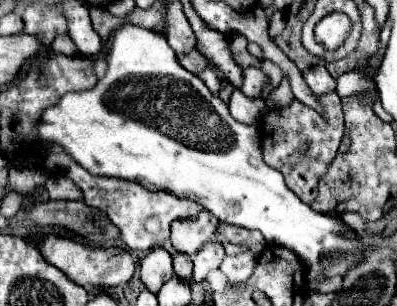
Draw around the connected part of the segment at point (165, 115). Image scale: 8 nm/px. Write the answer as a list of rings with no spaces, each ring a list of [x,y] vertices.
[[[124,22],[120,24],[114,34],[112,34],[112,42],[110,42],[110,48],[108,50],[108,70],[106,70],[106,76],[100,78],[96,82],[94,88],[90,90],[84,90],[84,92],[70,92],[70,94],[64,94],[60,98],[58,104],[54,106],[48,106],[44,112],[42,112],[42,118],[40,122],[36,124],[36,136],[38,136],[38,142],[40,144],[58,144],[60,148],[64,148],[64,152],[68,156],[74,158],[74,162],[78,162],[82,168],[86,168],[90,174],[94,176],[108,176],[108,178],[124,178],[124,180],[132,180],[132,182],[138,182],[142,184],[144,188],[152,190],[152,192],[170,192],[174,196],[180,196],[180,198],[188,198],[188,200],[196,200],[196,204],[204,206],[206,210],[210,210],[220,222],[226,222],[226,224],[234,224],[234,226],[242,226],[242,228],[250,228],[250,230],[260,230],[262,236],[266,238],[268,244],[282,244],[282,246],[288,246],[292,248],[306,264],[308,268],[308,282],[312,284],[314,288],[314,282],[316,282],[316,276],[322,272],[326,276],[346,276],[348,268],[356,262],[356,256],[362,252],[362,242],[356,242],[356,238],[348,238],[344,236],[344,226],[340,226],[334,218],[326,216],[326,214],[320,214],[320,212],[314,212],[308,204],[304,204],[286,184],[284,184],[284,176],[270,168],[264,160],[262,160],[262,150],[260,150],[260,134],[258,134],[258,128],[256,126],[248,126],[248,124],[240,124],[236,122],[226,104],[216,96],[212,94],[206,84],[194,76],[192,72],[188,72],[186,68],[180,66],[178,58],[176,58],[176,52],[172,50],[172,46],[168,44],[166,36],[154,32],[154,30],[148,30],[148,28],[142,28],[142,26],[136,26],[136,24],[130,24],[130,22]]]

